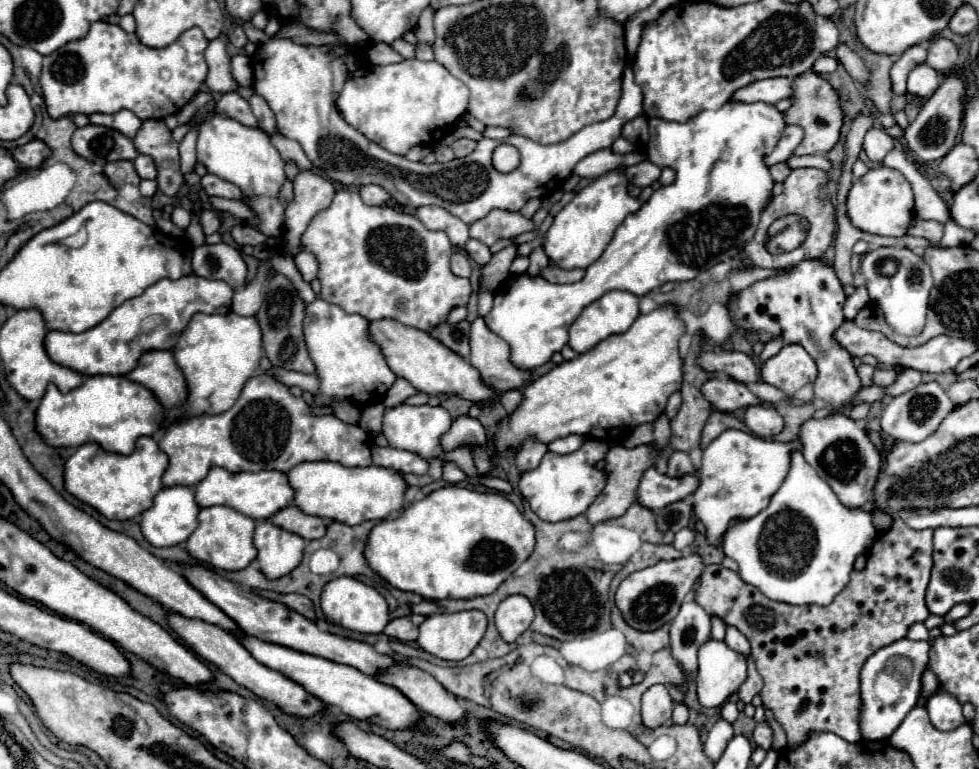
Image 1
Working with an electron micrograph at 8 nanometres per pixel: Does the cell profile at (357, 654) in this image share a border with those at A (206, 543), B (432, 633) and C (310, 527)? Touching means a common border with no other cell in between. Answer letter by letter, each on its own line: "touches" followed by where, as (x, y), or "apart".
A: touches (208, 566)
B: apart
C: apart

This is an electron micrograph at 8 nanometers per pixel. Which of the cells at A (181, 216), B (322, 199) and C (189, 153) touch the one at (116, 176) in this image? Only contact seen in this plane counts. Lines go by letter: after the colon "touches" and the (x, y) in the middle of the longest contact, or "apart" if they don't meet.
A: apart
B: apart
C: apart

